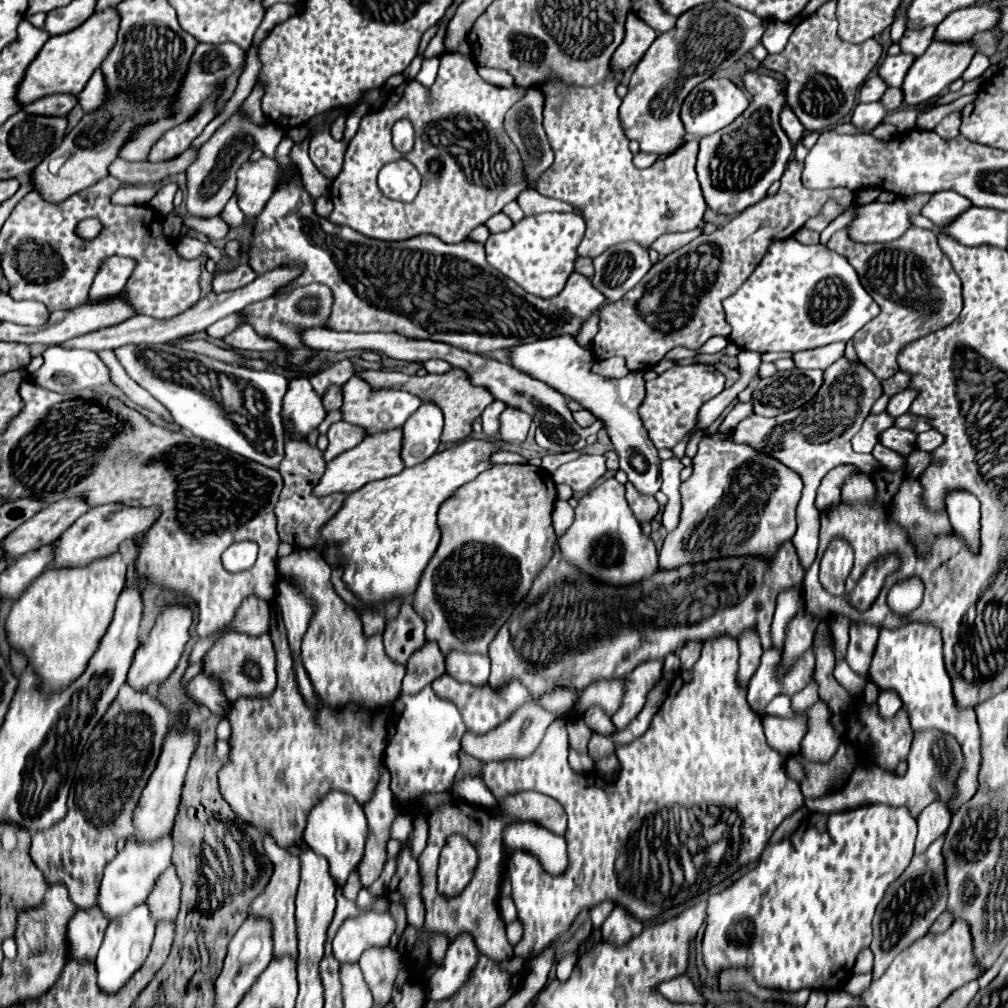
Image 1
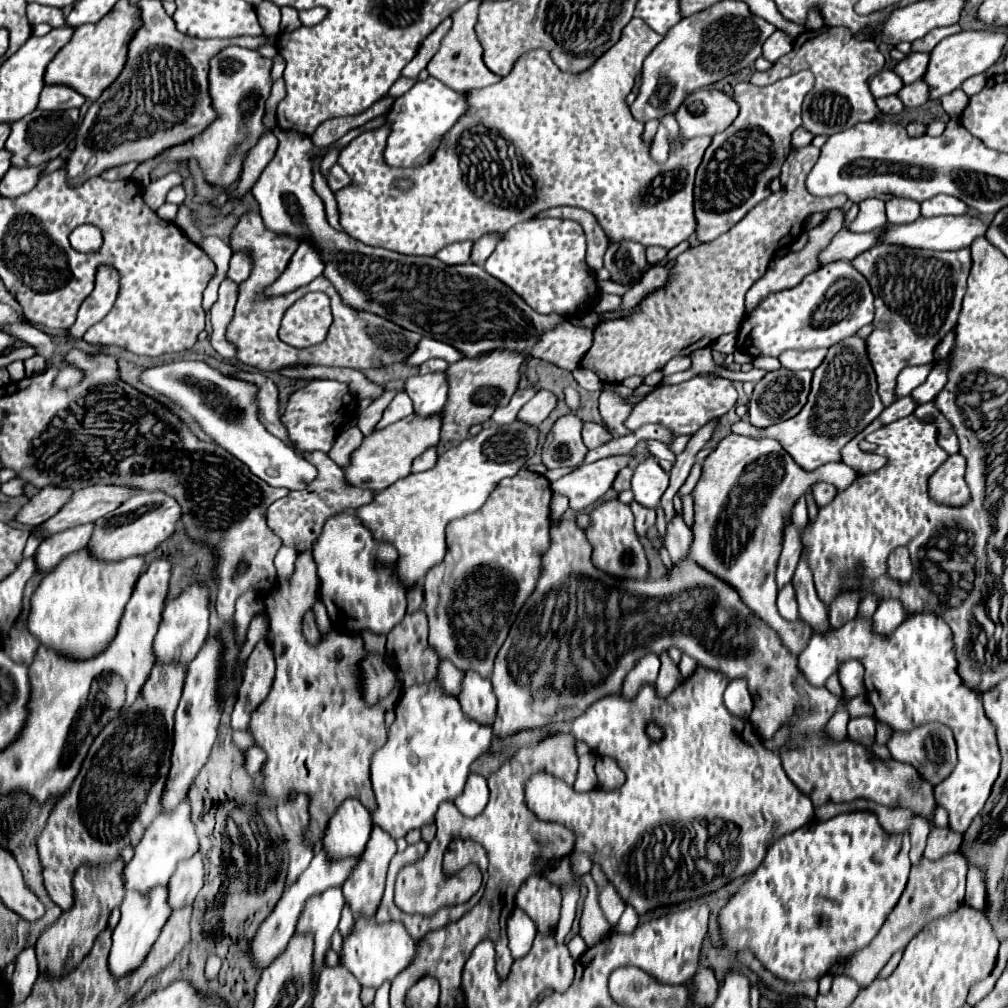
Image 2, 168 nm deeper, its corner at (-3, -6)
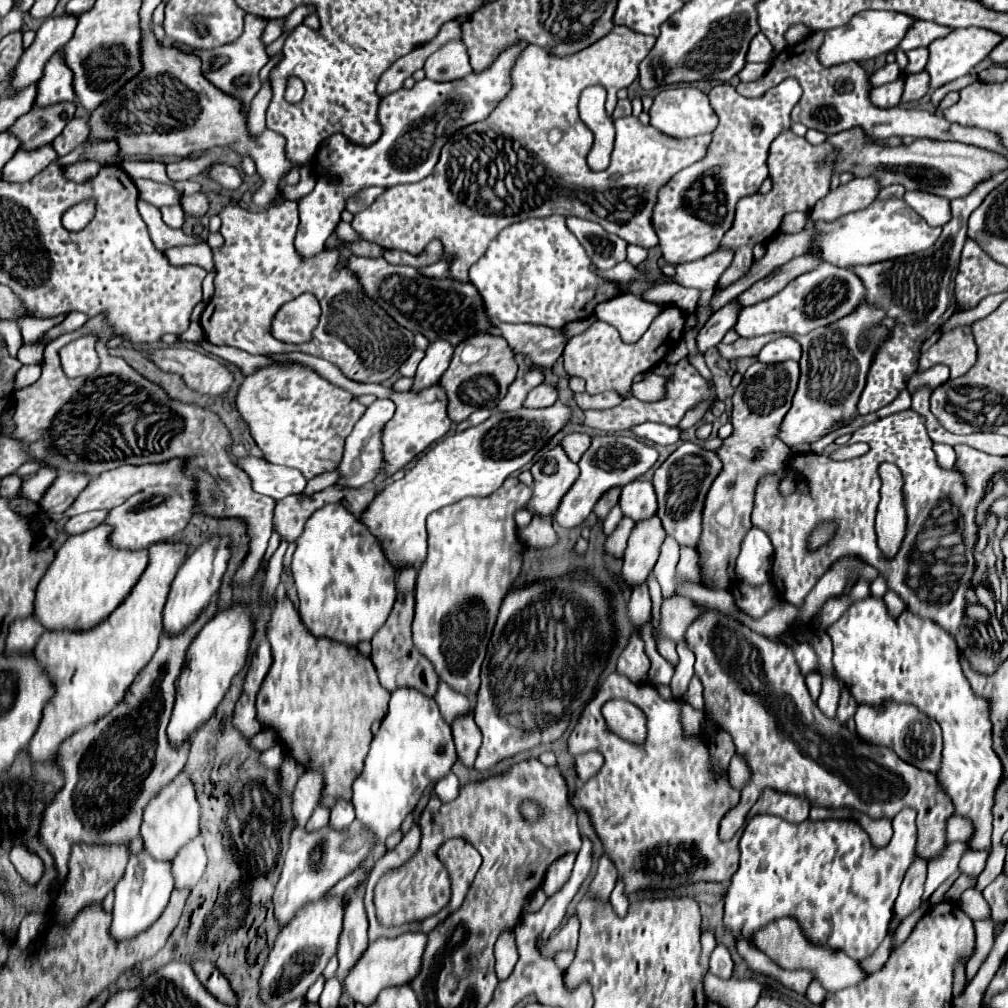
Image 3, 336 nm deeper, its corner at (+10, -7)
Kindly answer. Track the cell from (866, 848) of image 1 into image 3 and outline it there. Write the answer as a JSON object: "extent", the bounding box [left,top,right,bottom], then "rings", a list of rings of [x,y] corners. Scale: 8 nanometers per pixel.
{"extent":[725,808,915,960],"rings":[[[911,808],[901,810],[893,818],[893,838],[885,848],[873,848],[867,832],[855,820],[829,818],[819,822],[805,820],[801,824],[789,824],[779,816],[753,816],[739,842],[739,870],[731,878],[731,886],[725,894],[725,930],[735,940],[743,938],[753,944],[755,932],[763,926],[783,916],[795,916],[805,922],[805,930],[813,940],[819,940],[835,950],[845,950],[855,960],[869,958],[887,936],[893,902],[899,894],[903,874],[915,856],[915,832],[915,810]]]}

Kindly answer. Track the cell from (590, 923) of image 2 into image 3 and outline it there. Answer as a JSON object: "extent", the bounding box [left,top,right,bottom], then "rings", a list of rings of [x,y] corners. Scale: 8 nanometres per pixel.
{"extent":[541,914,579,958],"rings":[[[573,914],[555,936],[551,936],[545,944],[541,944],[541,950],[545,956],[553,958],[555,952],[559,950],[575,950],[577,940],[579,940],[579,918],[577,914]]]}

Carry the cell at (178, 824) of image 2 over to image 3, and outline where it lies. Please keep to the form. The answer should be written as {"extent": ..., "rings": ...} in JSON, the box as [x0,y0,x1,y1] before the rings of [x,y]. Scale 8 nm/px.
{"extent":[141,772,199,862],"rings":[[[181,772],[145,808],[145,816],[143,816],[143,824],[141,824],[143,850],[149,856],[155,856],[155,860],[159,860],[159,862],[161,860],[171,862],[175,858],[175,854],[179,852],[179,848],[183,848],[183,844],[187,844],[197,834],[199,834],[199,804],[195,800],[195,788],[193,788],[191,780]]]}

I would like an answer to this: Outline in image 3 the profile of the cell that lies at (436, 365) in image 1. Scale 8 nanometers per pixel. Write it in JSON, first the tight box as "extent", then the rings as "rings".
{"extent":[399,350,425,378],"rings":[[[415,350],[415,352],[413,352],[413,354],[403,362],[403,366],[399,368],[401,376],[413,378],[413,376],[415,376],[415,370],[417,370],[417,366],[419,366],[419,362],[423,360],[423,356],[425,356],[425,352],[423,352],[423,350]]]}

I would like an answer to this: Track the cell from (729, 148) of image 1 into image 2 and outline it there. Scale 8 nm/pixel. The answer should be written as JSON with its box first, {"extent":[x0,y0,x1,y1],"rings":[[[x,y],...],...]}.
{"extent":[694,71,814,243],"rings":[[[800,71],[766,87],[756,87],[752,83],[734,85],[734,101],[740,107],[740,115],[724,133],[712,139],[696,171],[694,209],[696,237],[700,243],[710,243],[726,233],[756,203],[770,195],[768,185],[780,175],[782,163],[790,153],[792,133],[802,125],[800,107],[812,87],[814,75],[810,71]]]}

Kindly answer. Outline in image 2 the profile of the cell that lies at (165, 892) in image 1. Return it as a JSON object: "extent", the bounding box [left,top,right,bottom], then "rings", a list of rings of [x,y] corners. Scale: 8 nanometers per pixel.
{"extent":[168,853,204,909],"rings":[[[196,853],[190,859],[184,859],[168,883],[168,903],[172,909],[188,907],[194,903],[198,891],[204,885],[204,861],[202,855]]]}

